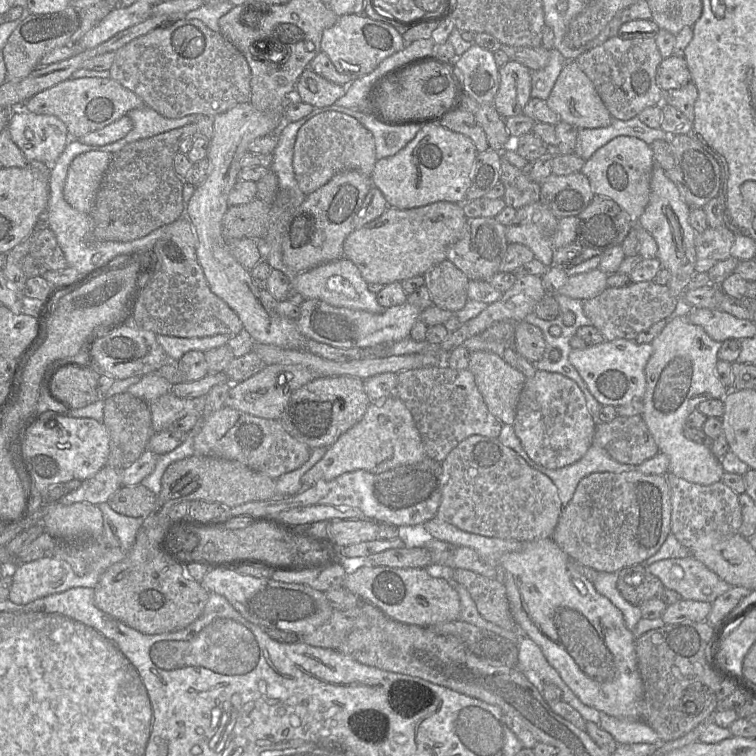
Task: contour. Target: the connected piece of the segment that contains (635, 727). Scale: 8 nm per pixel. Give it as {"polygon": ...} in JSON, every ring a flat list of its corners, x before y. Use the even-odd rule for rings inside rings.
{"polygon":[[600,712,599,726,610,733,618,744,663,742,659,735,641,719,619,719]]}

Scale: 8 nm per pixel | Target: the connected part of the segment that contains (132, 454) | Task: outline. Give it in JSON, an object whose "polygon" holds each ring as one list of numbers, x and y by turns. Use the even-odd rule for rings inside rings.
{"polygon":[[128,392,105,399,103,424,110,437,106,466,113,468,126,469,131,466,147,449,148,442,155,433,148,403]]}

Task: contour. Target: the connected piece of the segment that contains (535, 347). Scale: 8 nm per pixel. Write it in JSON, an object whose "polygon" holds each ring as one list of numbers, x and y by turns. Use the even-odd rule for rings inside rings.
{"polygon":[[524,320,516,323,514,349,517,354,523,356,529,362,535,363,543,358,545,348,545,339,538,327]]}

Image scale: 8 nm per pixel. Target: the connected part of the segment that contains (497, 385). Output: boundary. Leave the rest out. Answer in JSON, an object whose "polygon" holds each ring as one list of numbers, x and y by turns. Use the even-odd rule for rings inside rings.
{"polygon":[[490,351,471,352,468,370,473,374,476,386,489,411,503,424,513,425,526,376,517,368,510,366,501,356]]}

